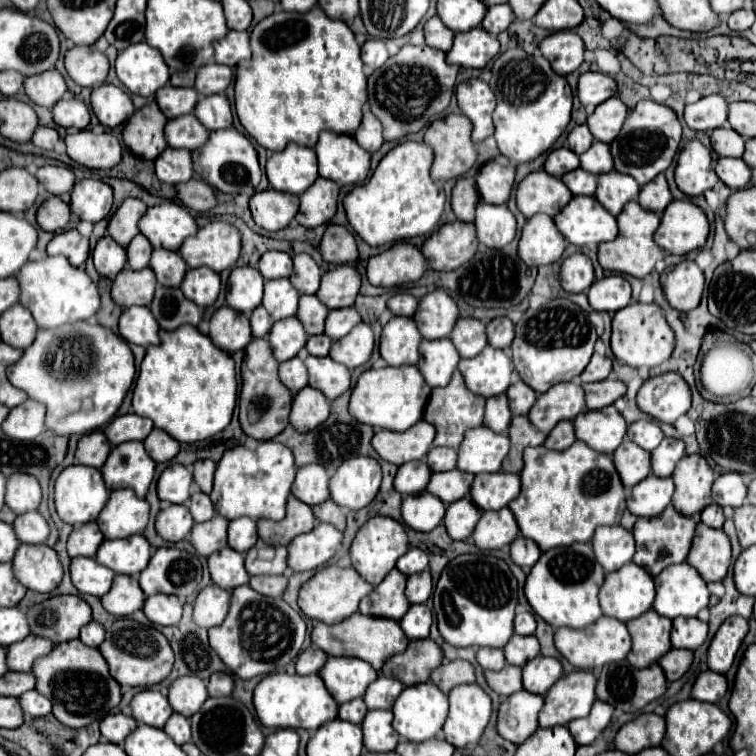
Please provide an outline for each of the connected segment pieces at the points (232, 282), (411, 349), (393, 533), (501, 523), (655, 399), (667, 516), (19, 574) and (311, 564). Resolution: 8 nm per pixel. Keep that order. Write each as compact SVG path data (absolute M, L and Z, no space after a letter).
M235 267L229 275L227 305L239 313L251 313L263 299L263 275L253 267Z
M393 317L381 331L379 353L387 365L417 365L421 333L411 317Z
M373 517L355 535L355 541L351 543L349 555L351 555L353 569L375 587L395 567L397 559L407 553L407 549L409 549L409 541L405 535L405 527L399 521L395 521L391 517Z
M503 507L495 513L483 513L471 539L479 549L493 551L493 549L501 549L503 545L509 545L517 537L517 533L519 527L511 509Z
M677 373L649 377L639 389L637 405L661 423L675 423L691 407L691 391L685 379Z
M667 505L667 509L659 517L637 519L637 523L633 527L633 535L635 535L635 543L637 543L637 553L633 557L633 563L647 569L647 573L651 573L651 575L659 575L667 565L685 561L689 547L691 547L693 533L695 533L695 519L683 517L681 513L675 511L673 505Z
M21 543L13 559L13 573L27 589L49 593L61 583L63 567L49 545Z
M319 523L313 531L295 537L289 543L287 569L307 571L325 565L341 545L343 533L329 523Z

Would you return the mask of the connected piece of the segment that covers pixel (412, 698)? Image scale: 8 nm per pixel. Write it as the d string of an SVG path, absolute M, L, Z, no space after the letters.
M431 681L405 687L393 705L393 727L407 741L427 741L443 727L447 695Z

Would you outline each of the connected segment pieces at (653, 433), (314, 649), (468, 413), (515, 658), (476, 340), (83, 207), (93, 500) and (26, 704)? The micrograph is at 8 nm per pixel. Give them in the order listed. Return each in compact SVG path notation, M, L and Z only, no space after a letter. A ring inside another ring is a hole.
M635 421L627 427L627 439L637 443L639 447L643 447L645 451L653 451L661 443L663 437L665 435L663 435L661 427L653 421Z
M311 645L309 649L305 649L299 659L297 659L297 673L299 675L311 675L311 673L319 673L319 669L325 665L327 661L327 653L321 651L317 645Z
M455 371L447 387L433 389L433 391L431 391L429 403L427 403L427 407L425 407L423 419L429 421L431 425L435 425L435 429L437 429L437 435L435 435L433 445L435 445L435 447L445 445L445 447L457 449L457 447L459 447L459 441L463 441L463 435L465 435L467 429L483 425L483 409L485 409L485 397L471 393L471 391L467 389L465 381L463 381L463 375L461 375L459 371Z
M513 635L511 641L503 647L505 651L505 659L511 665L519 665L523 667L527 661L535 659L539 655L539 641L535 635Z
M461 317L449 339L459 349L461 357L475 357L483 347L487 347L485 325L475 317Z
M81 179L75 183L69 201L71 213L81 221L97 223L109 215L113 207L113 191L107 183L97 179Z
M87 465L65 467L55 481L55 509L69 525L95 521L109 499L101 471Z
M31 689L27 693L23 693L19 697L21 701L21 709L25 715L31 715L31 717L45 717L51 713L51 701L47 697L43 697L39 691Z

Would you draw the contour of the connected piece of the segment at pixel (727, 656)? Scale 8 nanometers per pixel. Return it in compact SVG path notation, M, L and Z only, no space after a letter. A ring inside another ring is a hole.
M733 615L723 621L723 625L715 633L715 637L707 649L707 665L711 671L725 673L731 667L735 653L739 651L747 631L749 631L747 619L743 619L739 615Z

